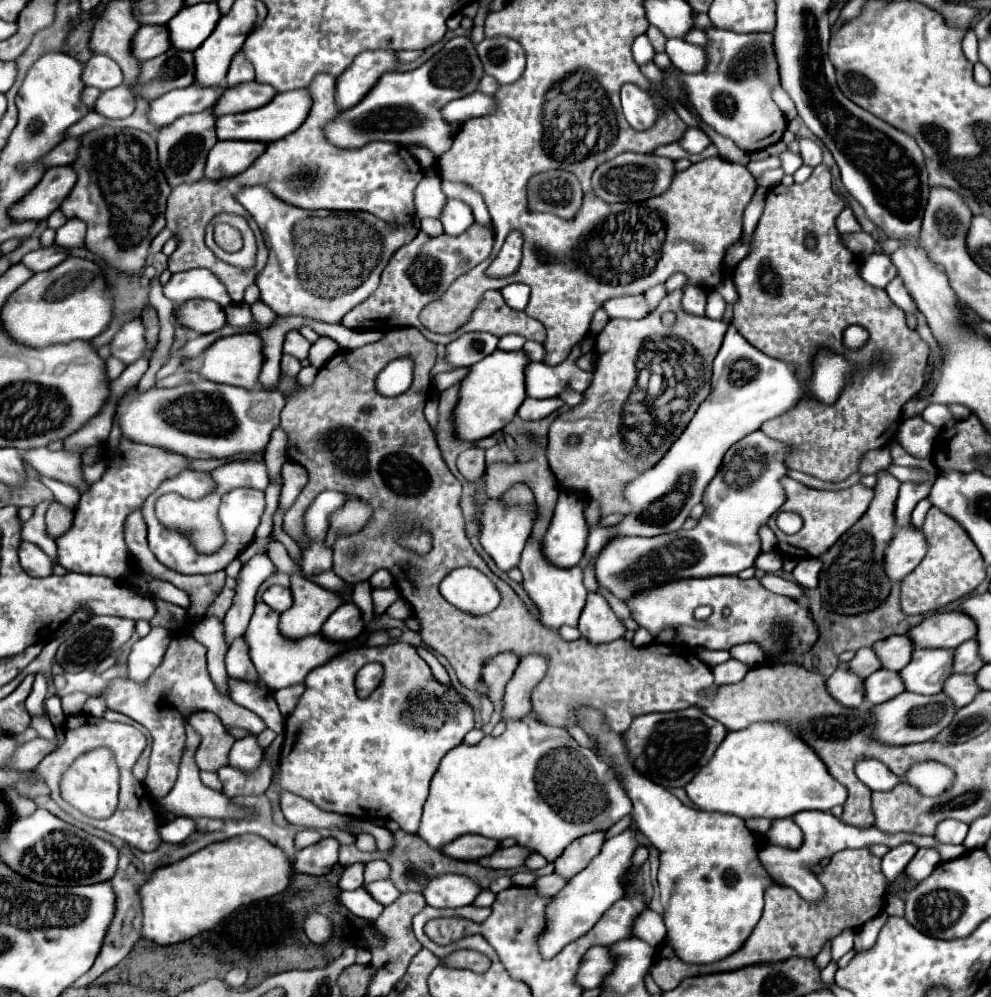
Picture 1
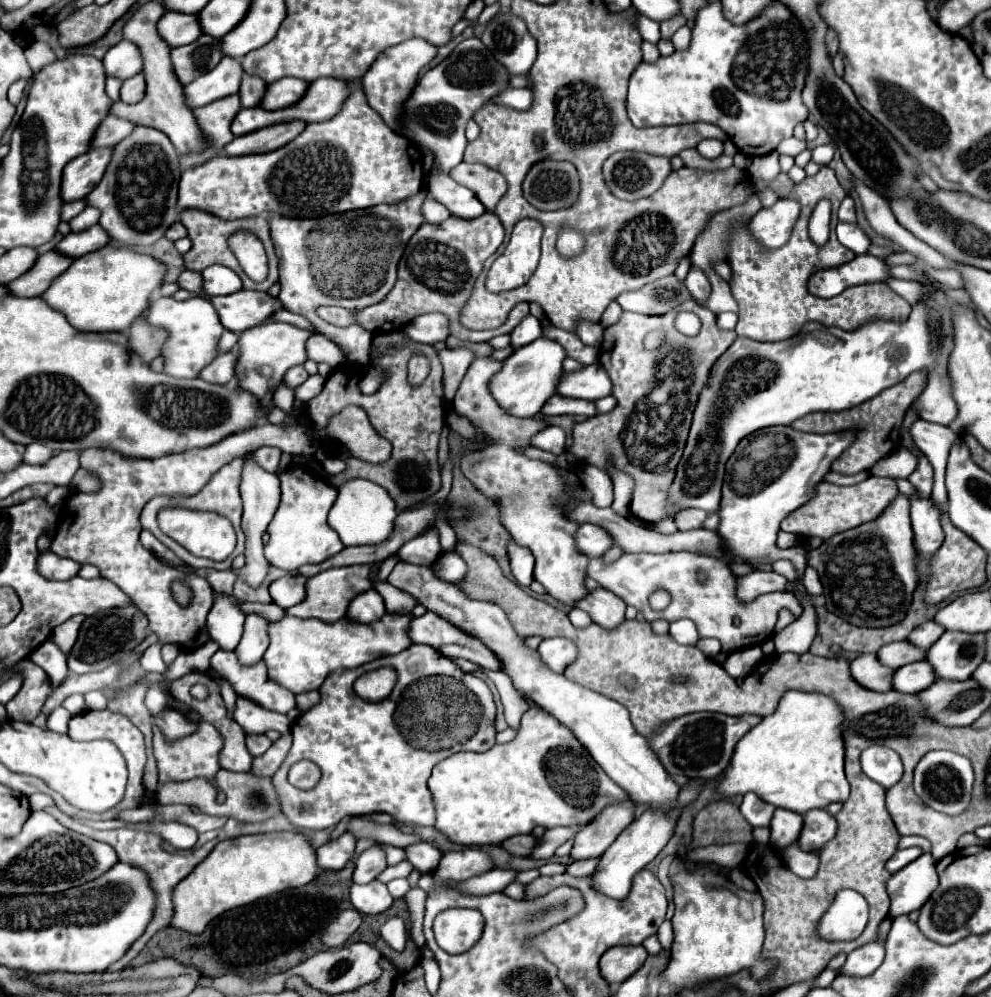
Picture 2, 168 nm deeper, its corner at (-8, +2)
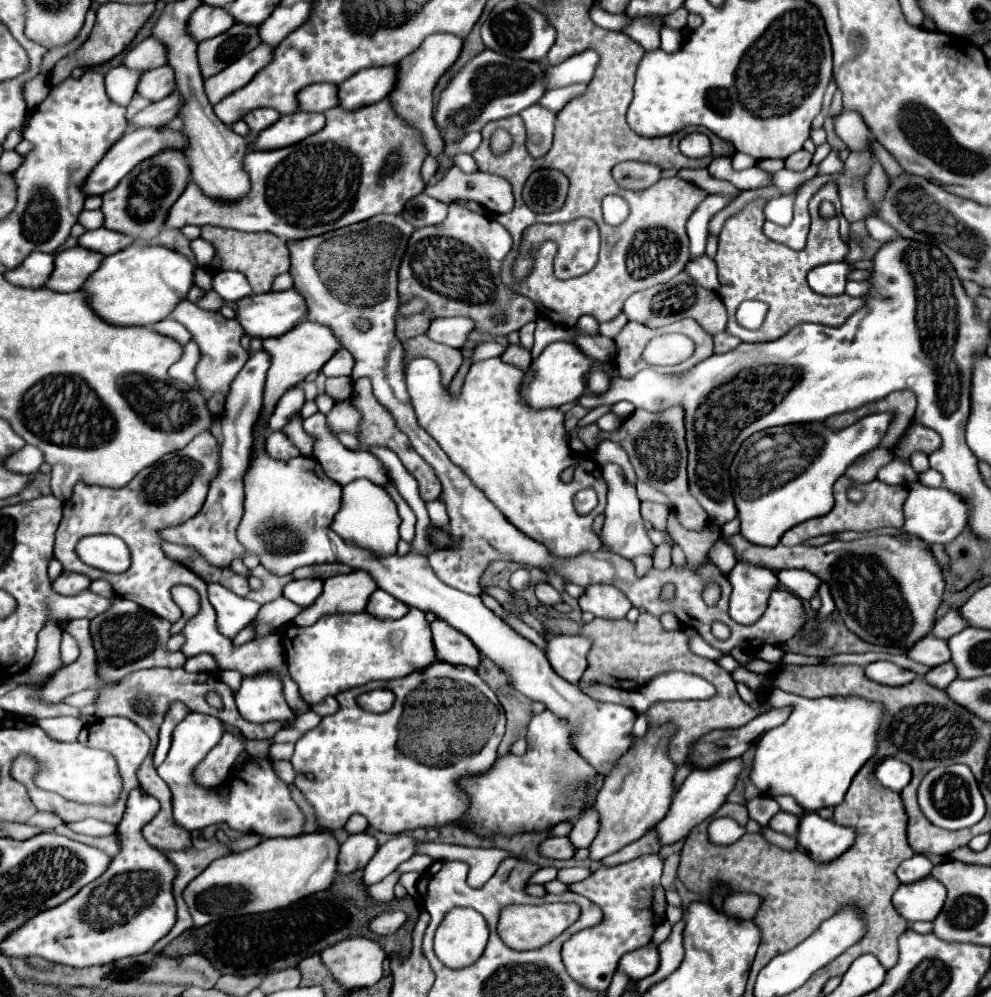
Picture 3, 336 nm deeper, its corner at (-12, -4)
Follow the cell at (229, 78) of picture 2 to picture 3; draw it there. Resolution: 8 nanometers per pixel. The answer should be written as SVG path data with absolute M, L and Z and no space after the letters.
M259 45L245 57L239 57L237 61L233 61L215 77L209 77L205 81L205 93L207 93L209 103L215 105L227 95L231 95L233 91L245 87L255 77L255 73L263 65L267 65L267 61L271 61L271 53L273 53L273 47L267 49L267 45Z

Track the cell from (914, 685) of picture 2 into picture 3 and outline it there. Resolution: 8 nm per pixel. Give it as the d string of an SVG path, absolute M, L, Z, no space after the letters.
M943 663L939 667L929 669L929 673L923 675L923 679L935 689L945 689L953 679L957 679L957 673L955 673L955 667L951 667L949 663Z

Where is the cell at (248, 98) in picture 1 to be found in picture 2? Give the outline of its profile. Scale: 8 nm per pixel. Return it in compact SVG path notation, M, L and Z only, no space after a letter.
M283 77L283 79L279 79L279 81L275 81L273 85L267 87L267 95L263 97L261 107L267 109L267 111L291 107L305 95L307 85L309 83L303 83L301 79Z

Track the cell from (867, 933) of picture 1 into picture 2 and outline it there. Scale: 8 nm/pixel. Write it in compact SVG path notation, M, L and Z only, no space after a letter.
M889 919L883 921L881 925L881 941L875 941L875 943L867 943L855 951L851 951L847 955L847 961L845 965L839 969L839 975L851 975L851 977L867 977L871 975L881 963L883 963L883 957L885 957L885 935L889 931Z

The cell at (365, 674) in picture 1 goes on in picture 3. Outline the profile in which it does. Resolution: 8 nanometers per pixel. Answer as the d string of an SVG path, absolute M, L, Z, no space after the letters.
M373 689L373 691L357 697L357 703L365 711L371 711L371 713L383 713L383 711L391 709L393 701L395 701L395 695L389 689Z

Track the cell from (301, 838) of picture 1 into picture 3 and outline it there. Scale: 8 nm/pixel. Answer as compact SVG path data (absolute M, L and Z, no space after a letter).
M353 815L349 821L347 821L347 825L345 825L345 829L349 831L349 833L363 833L363 831L367 831L367 827L369 827L369 823L367 823L367 819L363 817L363 815Z

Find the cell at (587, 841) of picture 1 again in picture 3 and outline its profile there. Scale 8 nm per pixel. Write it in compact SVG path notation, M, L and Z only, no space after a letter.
M663 725L659 729L649 729L643 739L635 737L631 751L605 779L595 799L595 809L599 813L599 833L589 845L589 859L601 861L603 857L643 837L647 829L665 817L671 805L671 783L675 773L675 763L667 757L667 741L671 739L671 733L673 725Z

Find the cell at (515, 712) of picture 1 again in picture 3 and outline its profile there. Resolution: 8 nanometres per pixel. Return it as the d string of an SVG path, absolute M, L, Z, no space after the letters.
M551 637L547 643L547 659L553 671L569 683L577 683L587 667L587 651L591 649L591 641L587 637Z

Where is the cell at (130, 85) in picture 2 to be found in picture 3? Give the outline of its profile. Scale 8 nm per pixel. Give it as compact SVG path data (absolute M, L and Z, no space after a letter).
M163 65L157 69L145 71L139 77L137 93L149 101L159 101L159 99L165 99L167 95L171 95L173 87L175 87L173 73L171 73L171 69L167 69L167 65Z

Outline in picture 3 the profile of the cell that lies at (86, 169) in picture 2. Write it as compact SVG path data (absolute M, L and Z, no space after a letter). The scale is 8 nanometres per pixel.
M159 127L159 129L137 129L137 131L131 131L131 133L125 133L125 135L105 153L105 157L93 167L93 171L89 173L89 177L87 177L85 183L83 183L81 191L83 191L85 195L103 195L103 193L111 191L111 189L121 181L121 177L125 177L139 161L143 161L143 159L147 159L147 157L151 157L151 155L155 155L157 151L163 151L163 149L167 149L167 147L171 147L171 149L183 149L183 147L185 147L185 137L183 137L183 133L181 133L181 131L173 133L173 131L167 131L167 129L163 129L163 127Z

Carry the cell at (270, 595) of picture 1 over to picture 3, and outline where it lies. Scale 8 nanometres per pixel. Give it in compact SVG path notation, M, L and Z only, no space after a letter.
M293 579L285 585L283 597L299 607L309 607L321 595L321 589L323 589L321 579Z

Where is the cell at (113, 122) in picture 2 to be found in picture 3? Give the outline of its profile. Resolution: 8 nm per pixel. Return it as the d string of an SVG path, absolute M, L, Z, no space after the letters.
M171 93L169 97L165 97L163 101L155 101L151 103L149 107L145 107L141 113L137 113L131 121L129 121L129 129L135 131L135 129L143 129L143 127L161 127L161 125L167 125L175 115L177 115L177 109L179 109L179 95L177 93Z

